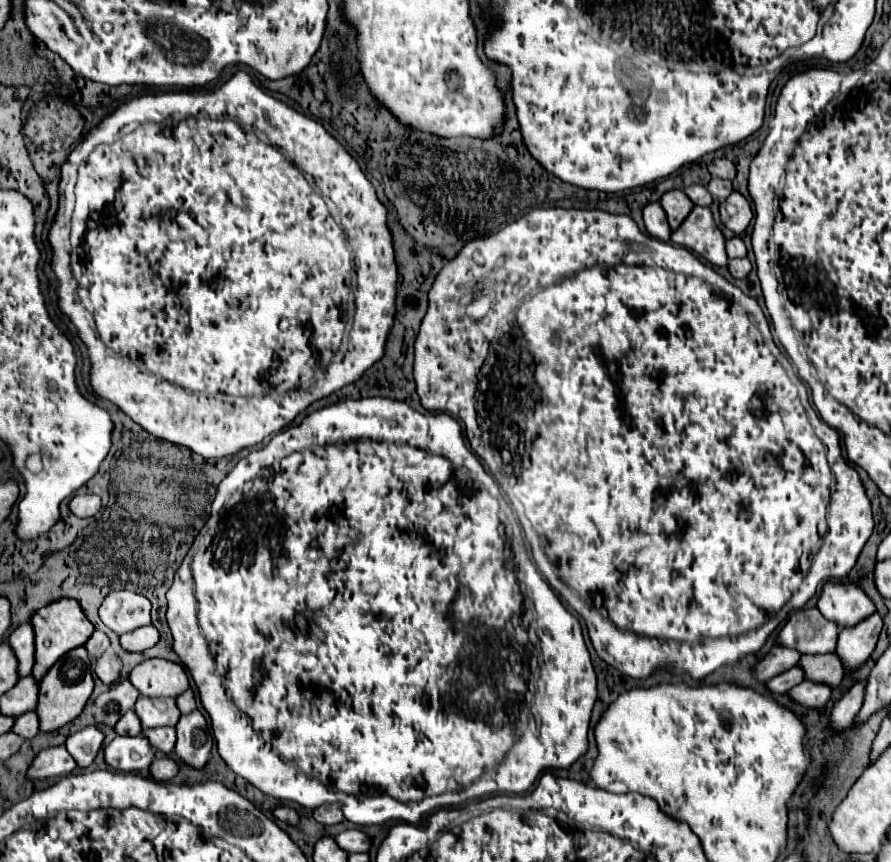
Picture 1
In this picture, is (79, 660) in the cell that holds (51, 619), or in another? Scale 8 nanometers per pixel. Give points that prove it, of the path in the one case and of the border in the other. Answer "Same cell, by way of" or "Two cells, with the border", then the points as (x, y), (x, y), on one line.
Two cells, with the border (39, 683), (46, 675), (46, 672), (64, 654), (84, 645)

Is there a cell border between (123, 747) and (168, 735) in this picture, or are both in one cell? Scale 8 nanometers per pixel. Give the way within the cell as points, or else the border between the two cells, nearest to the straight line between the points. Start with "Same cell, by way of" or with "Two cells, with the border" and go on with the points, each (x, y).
Two cells, with the border (141, 735), (141, 737), (147, 738), (147, 741), (150, 742), (151, 749), (154, 749), (157, 753)

